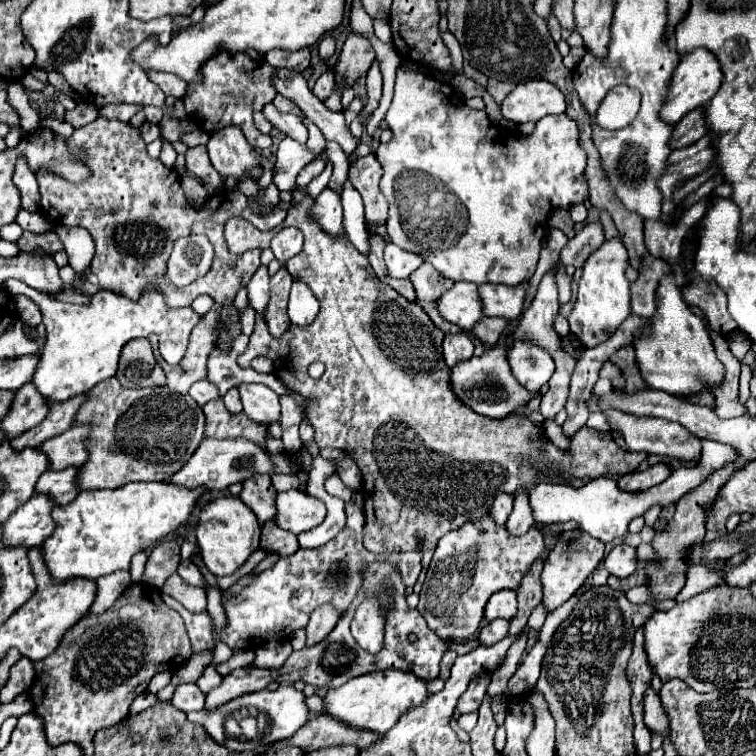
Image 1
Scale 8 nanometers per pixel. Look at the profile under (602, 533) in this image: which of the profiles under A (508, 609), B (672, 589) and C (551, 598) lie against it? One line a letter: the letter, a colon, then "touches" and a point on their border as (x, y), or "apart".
A: apart
B: touches (703, 480)
C: touches (591, 536)

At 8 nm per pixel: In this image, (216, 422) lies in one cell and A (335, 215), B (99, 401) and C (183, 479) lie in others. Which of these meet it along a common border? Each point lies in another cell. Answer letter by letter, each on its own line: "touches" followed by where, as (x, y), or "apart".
A: apart
B: touches (204, 421)
C: touches (235, 438)

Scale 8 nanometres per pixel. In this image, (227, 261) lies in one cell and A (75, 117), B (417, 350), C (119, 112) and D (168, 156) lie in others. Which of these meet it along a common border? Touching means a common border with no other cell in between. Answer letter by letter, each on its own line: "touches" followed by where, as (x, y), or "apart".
A: touches (88, 123)
B: touches (285, 218)
C: touches (113, 118)
D: touches (165, 164)

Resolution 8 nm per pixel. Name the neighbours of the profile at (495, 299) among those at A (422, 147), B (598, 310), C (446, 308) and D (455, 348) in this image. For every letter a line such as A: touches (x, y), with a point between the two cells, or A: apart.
A: touches (502, 284)
B: apart
C: touches (479, 300)
D: apart

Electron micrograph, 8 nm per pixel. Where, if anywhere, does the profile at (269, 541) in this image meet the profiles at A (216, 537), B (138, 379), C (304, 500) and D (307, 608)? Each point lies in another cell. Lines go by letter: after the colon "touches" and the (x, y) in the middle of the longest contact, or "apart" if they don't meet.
A: touches (260, 536)
B: apart
C: touches (283, 528)
D: touches (289, 555)

